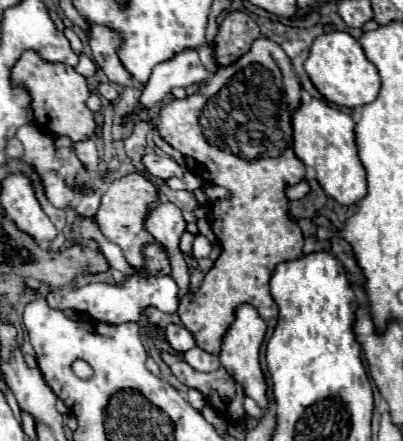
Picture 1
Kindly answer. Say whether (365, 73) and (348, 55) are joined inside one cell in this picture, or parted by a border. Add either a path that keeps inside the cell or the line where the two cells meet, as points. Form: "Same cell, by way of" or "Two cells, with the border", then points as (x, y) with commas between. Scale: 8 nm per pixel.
Same cell, by way of (362, 76), (356, 63)

